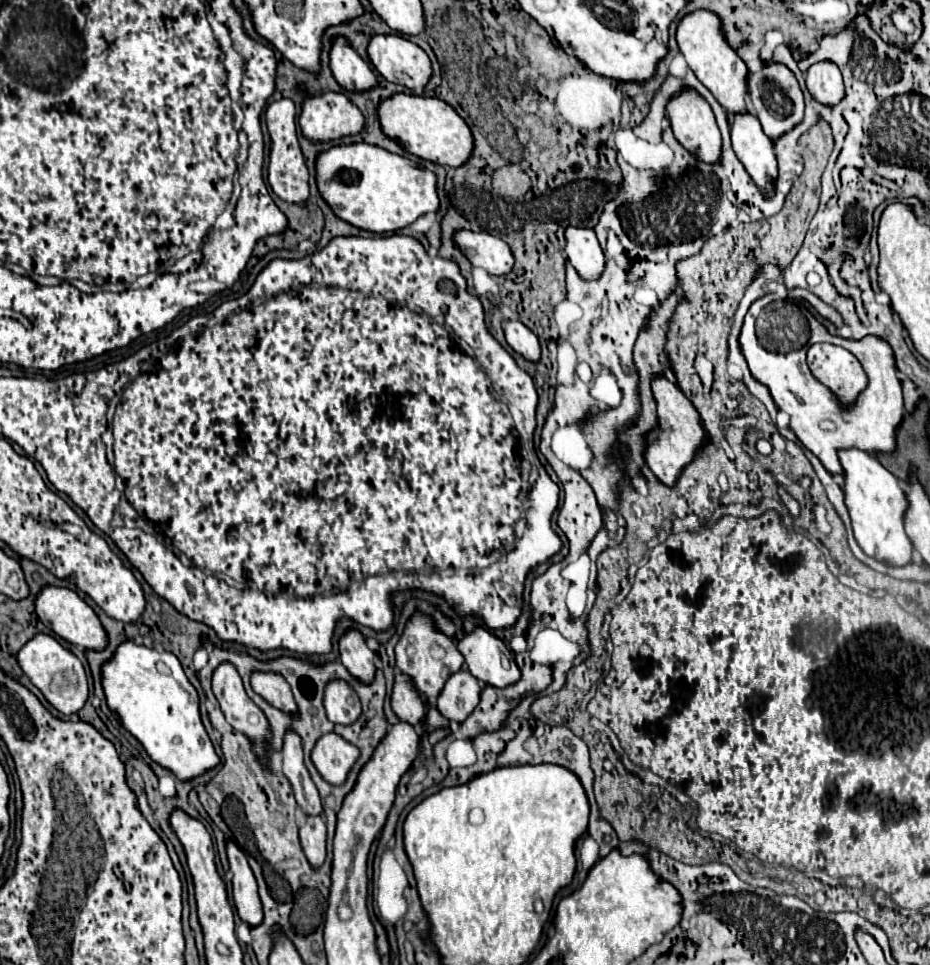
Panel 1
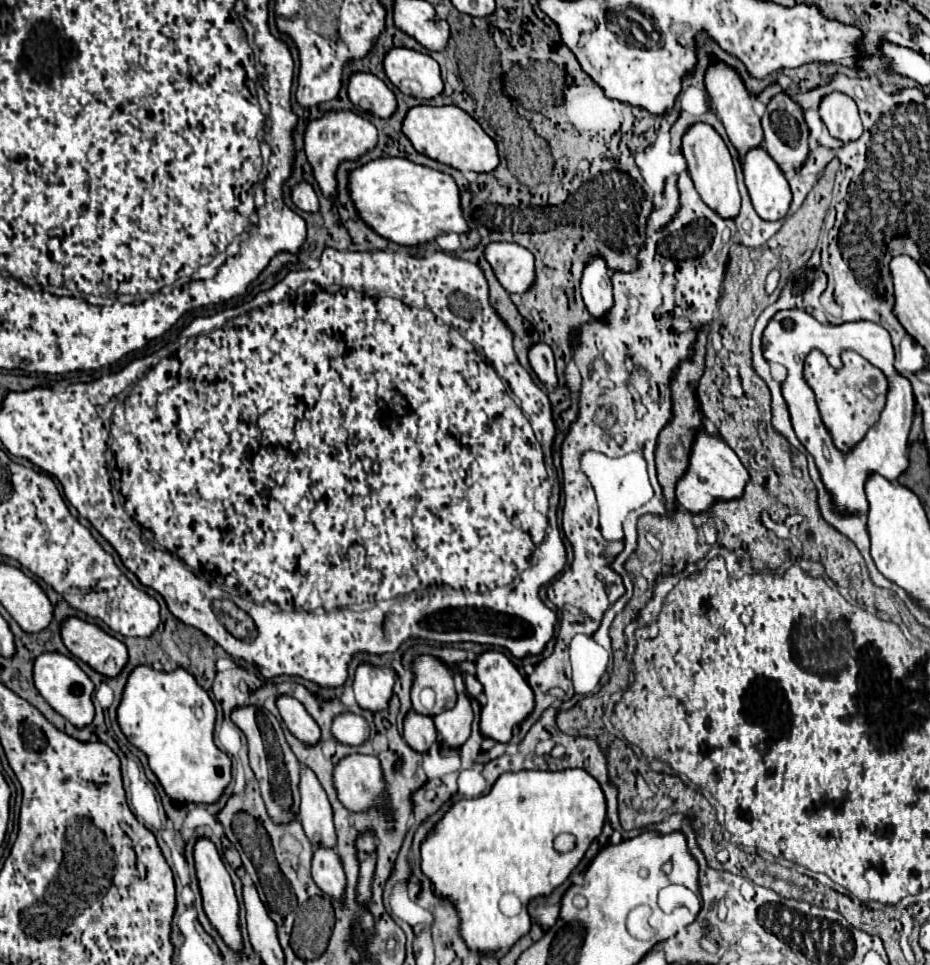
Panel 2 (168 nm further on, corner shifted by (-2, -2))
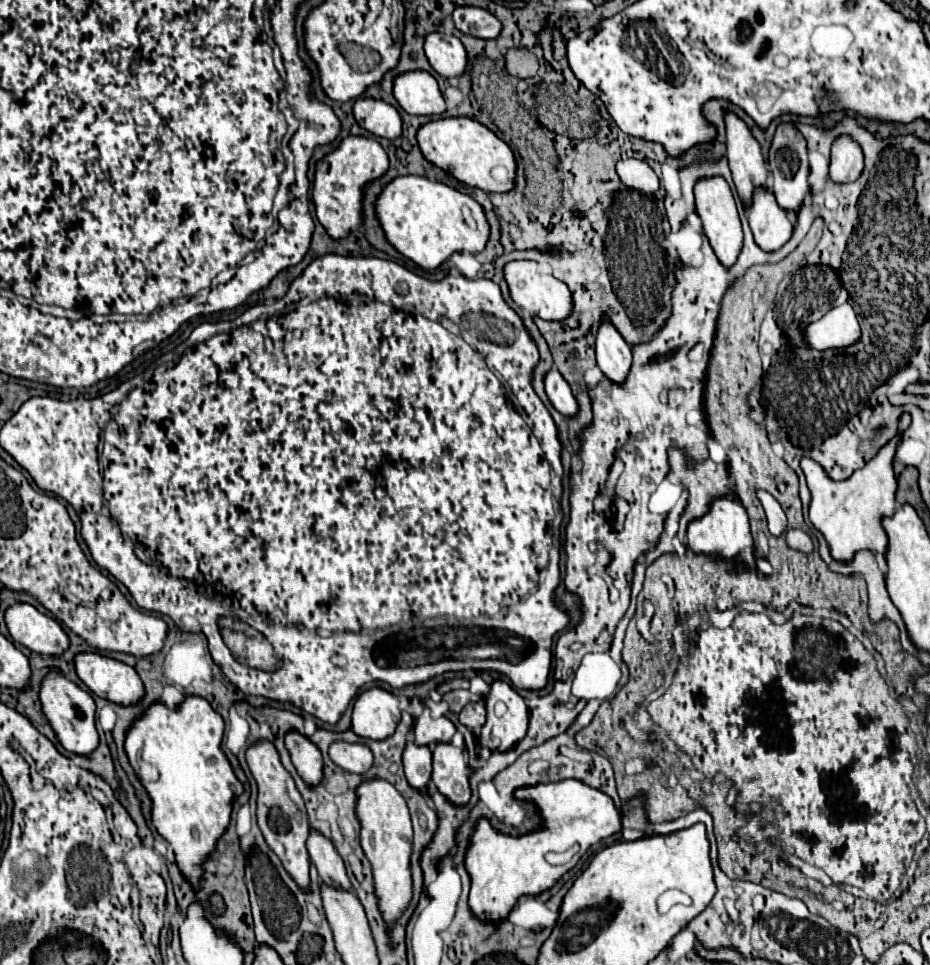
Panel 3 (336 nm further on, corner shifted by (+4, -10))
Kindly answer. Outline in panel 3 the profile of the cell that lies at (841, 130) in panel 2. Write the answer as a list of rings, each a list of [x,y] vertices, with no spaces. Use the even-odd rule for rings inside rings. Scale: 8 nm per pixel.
[[[839,136],[831,148],[829,178],[835,184],[855,182],[863,172],[863,152],[849,136]]]

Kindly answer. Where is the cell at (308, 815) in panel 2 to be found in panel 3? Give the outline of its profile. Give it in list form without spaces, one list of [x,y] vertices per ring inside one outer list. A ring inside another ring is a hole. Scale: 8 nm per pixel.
[[[311,830],[311,836],[307,840],[307,850],[309,850],[311,860],[317,866],[319,876],[325,886],[331,886],[335,890],[353,892],[353,886],[349,884],[349,876],[345,872],[345,864],[343,864],[341,856],[337,854],[337,850],[333,848],[329,838]]]

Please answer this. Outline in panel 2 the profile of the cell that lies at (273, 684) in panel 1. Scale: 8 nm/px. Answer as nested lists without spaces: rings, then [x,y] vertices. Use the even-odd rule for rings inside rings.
[[[287,694],[277,696],[277,708],[293,736],[297,736],[305,744],[319,742],[321,730],[319,730],[317,722],[307,714],[303,704],[299,704],[299,700],[295,700],[293,696],[287,696]]]

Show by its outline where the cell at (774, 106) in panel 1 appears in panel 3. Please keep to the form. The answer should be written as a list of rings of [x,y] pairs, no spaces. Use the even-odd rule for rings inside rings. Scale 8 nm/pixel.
[[[781,124],[777,128],[775,138],[771,142],[771,150],[769,150],[769,170],[773,176],[773,194],[775,194],[777,204],[781,206],[783,212],[795,216],[809,194],[809,182],[807,182],[809,168],[807,168],[805,138],[793,124]]]

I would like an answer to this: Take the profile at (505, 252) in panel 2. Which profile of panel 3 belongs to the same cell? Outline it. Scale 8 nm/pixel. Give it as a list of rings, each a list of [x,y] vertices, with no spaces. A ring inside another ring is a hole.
[[[531,260],[509,262],[505,266],[505,278],[507,278],[511,298],[515,300],[515,304],[521,306],[523,310],[527,310],[531,316],[539,316],[539,318],[549,320],[549,322],[561,322],[561,320],[571,316],[571,312],[573,312],[573,296],[571,296],[567,284],[557,280],[551,274],[539,272],[537,262],[531,262]]]

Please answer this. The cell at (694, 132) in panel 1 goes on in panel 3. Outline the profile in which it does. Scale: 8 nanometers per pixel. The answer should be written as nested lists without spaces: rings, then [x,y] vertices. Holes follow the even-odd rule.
[[[721,176],[697,182],[697,186],[695,186],[695,204],[697,204],[697,214],[699,214],[701,222],[703,222],[705,236],[709,240],[715,256],[719,258],[719,262],[725,268],[731,268],[737,262],[737,256],[741,254],[743,232],[741,232],[741,220],[739,220],[737,206],[735,206],[729,184]]]

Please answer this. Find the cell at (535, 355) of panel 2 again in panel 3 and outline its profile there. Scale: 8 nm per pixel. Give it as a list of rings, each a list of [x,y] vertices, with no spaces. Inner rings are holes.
[[[553,368],[545,376],[545,390],[547,390],[547,396],[549,396],[551,404],[555,406],[555,410],[559,410],[563,416],[573,418],[579,412],[579,404],[577,404],[573,392],[569,392],[567,380],[559,374],[557,368]]]

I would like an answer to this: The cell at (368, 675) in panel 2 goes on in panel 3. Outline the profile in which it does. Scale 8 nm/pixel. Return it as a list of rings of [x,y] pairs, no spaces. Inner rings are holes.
[[[373,688],[359,694],[353,708],[353,732],[357,736],[385,740],[385,736],[393,736],[397,720],[401,720],[401,708],[391,692]]]

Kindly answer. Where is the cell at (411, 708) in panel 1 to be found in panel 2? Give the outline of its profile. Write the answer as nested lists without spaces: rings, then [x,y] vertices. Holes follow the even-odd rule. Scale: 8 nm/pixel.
[[[409,710],[403,718],[403,736],[407,744],[417,752],[427,752],[437,742],[437,732],[431,716],[419,716],[419,712]]]

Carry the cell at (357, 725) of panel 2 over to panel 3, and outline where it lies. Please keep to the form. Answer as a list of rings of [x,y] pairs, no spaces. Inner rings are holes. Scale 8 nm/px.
[[[333,742],[329,748],[329,758],[345,772],[351,774],[365,774],[373,766],[373,754],[363,744],[347,744],[347,742]]]

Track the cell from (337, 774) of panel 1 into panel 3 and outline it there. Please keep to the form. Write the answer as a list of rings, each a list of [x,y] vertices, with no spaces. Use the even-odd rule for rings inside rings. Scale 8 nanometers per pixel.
[[[381,778],[363,782],[357,788],[357,816],[361,820],[361,846],[373,866],[373,882],[377,892],[377,904],[387,928],[399,920],[407,910],[413,896],[411,880],[411,852],[413,852],[413,828],[409,810],[397,788]]]

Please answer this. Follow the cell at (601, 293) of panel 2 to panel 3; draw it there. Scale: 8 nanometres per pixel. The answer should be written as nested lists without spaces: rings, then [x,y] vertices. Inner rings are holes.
[[[607,318],[599,326],[595,348],[597,348],[597,366],[601,368],[601,372],[609,380],[613,380],[613,384],[623,384],[625,376],[629,374],[633,356],[629,344],[607,322]]]

